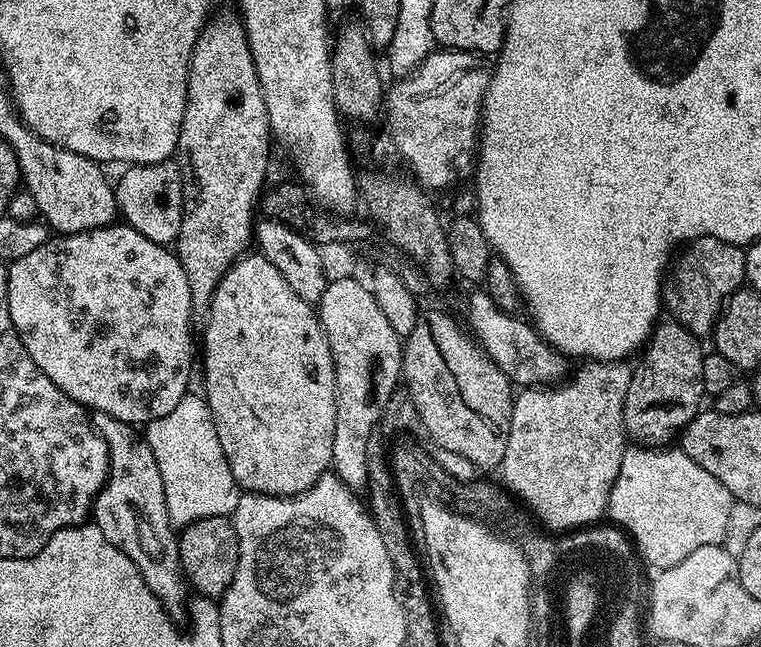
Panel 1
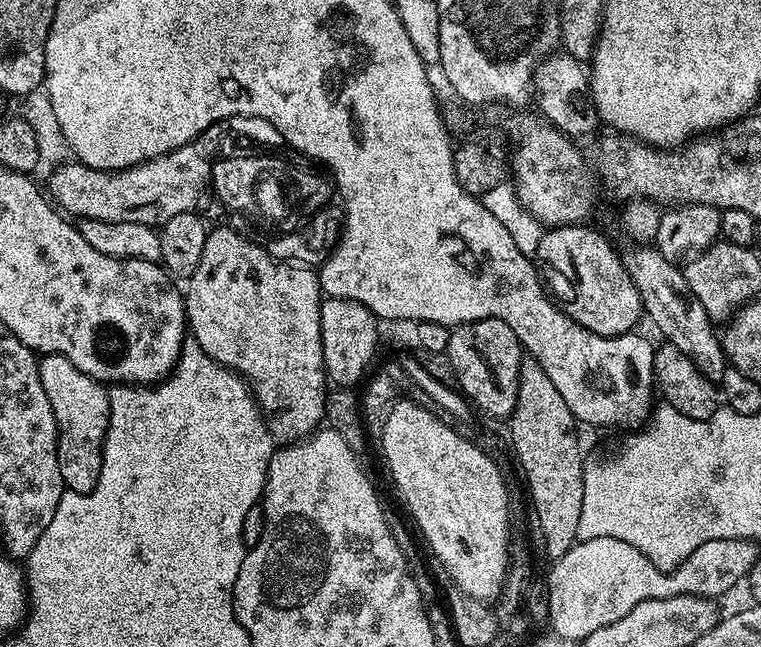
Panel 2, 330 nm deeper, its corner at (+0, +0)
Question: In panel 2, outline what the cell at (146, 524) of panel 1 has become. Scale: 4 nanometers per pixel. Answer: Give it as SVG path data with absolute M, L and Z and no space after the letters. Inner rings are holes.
M44 354L39 357L42 390L50 398L54 418L58 426L58 470L69 492L89 492L98 482L102 470L104 439L110 422L108 388L101 381L82 374L70 358L62 354Z

